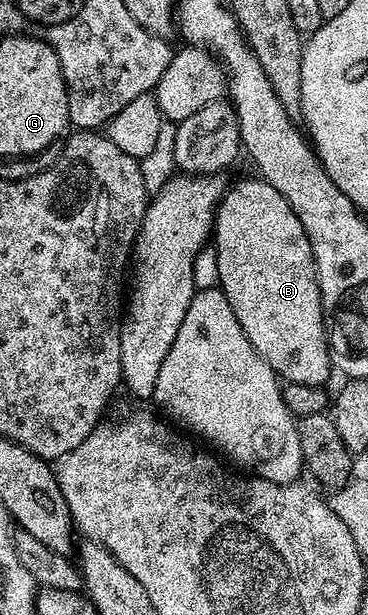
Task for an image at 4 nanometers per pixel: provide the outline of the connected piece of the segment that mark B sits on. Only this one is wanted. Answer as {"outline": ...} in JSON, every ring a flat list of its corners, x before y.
{"outline":[[252,179,241,180,234,188,233,185,226,187,225,196,217,208,217,216,213,220,211,233,212,247,217,247,218,281,216,280,216,283,219,285,221,293,227,298,227,302,231,302,231,310,235,310,235,318,239,318,239,326,243,326,243,334,247,334,253,349,273,367,273,371,282,381,291,384,306,384,307,386,324,385,329,372,331,373,331,365,329,363,329,347,325,341,325,323,323,322,321,295,319,294,319,282,317,281,311,242,303,230,303,222,299,222,299,218,295,218,295,210,291,210,291,206,287,206,287,198,283,198,283,194,279,194,279,190,275,190,275,186,271,186,266,180]]}

